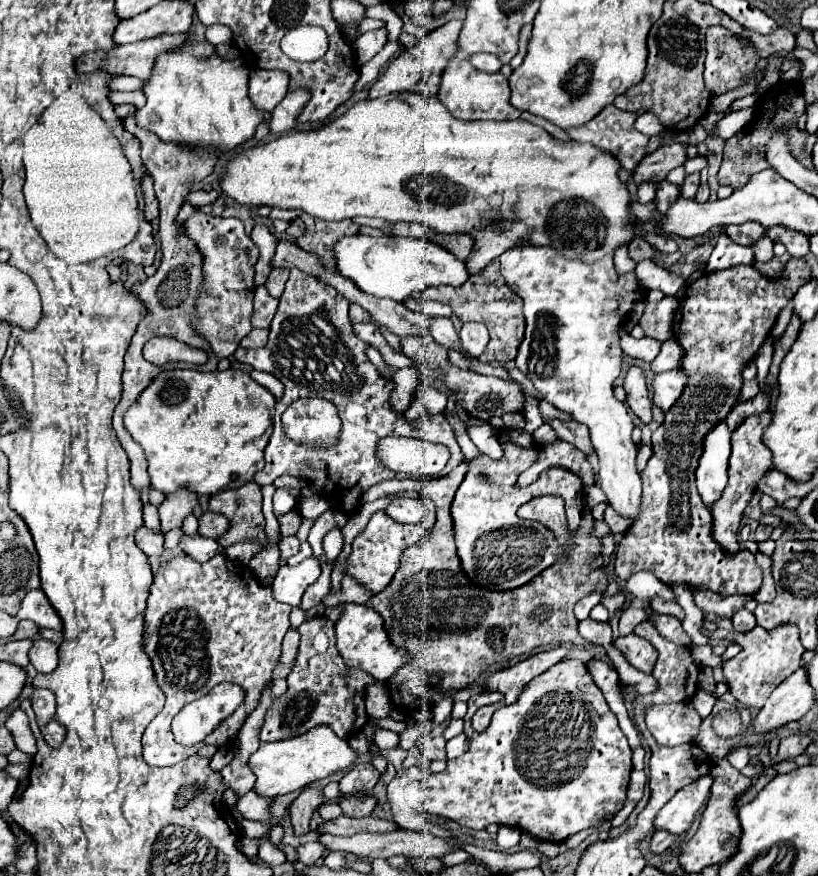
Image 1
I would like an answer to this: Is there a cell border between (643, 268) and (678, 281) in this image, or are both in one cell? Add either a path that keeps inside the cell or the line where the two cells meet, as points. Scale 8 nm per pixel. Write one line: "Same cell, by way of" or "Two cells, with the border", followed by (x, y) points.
Same cell, by way of (661, 275)

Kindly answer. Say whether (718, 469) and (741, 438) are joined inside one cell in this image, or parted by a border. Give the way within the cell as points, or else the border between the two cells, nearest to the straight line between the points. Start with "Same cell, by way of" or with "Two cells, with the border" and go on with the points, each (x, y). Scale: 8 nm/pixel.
Two cells, with the border (711, 507), (722, 495), (729, 480), (731, 431)

